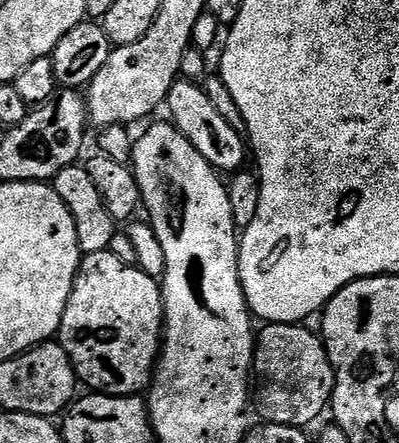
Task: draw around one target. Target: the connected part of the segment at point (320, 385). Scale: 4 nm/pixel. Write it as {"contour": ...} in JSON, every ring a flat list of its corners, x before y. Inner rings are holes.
{"contour":[[264,324,258,330,254,346,254,372,263,373,263,387,259,395,261,419,266,424,309,427,321,413,328,410,334,391,334,369,326,353,324,340,305,328,302,324]]}

